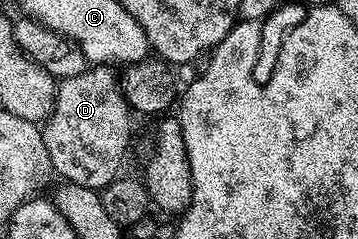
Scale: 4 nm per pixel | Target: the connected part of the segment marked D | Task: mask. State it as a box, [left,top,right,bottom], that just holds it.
[41,64,132,192]

